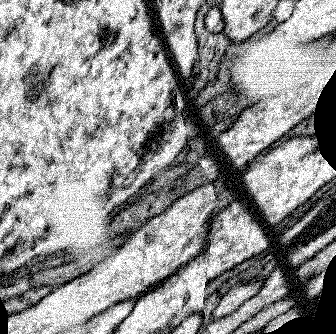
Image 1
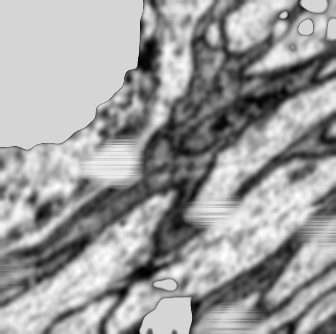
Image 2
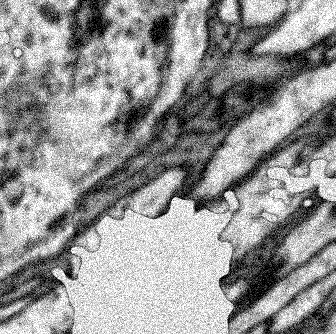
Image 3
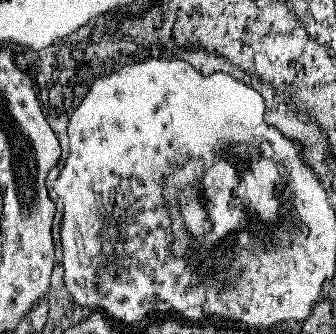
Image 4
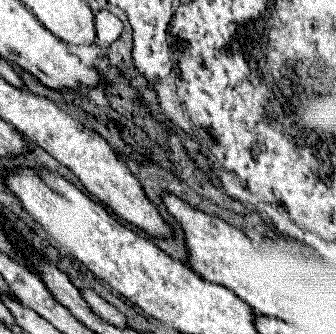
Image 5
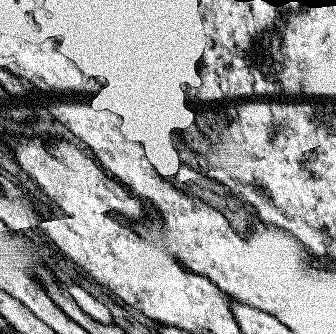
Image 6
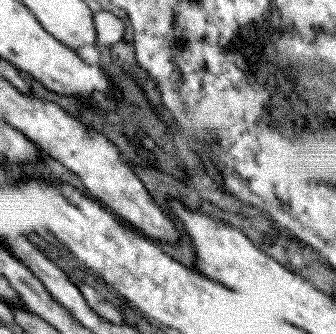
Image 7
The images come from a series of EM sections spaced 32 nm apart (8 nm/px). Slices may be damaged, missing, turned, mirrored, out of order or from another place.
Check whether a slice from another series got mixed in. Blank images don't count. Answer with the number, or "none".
4

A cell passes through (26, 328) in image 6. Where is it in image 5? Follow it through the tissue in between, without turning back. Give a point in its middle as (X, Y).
(40, 330)

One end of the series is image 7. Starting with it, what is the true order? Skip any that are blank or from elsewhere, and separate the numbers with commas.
7, 5, 6, 3, 2, 1

